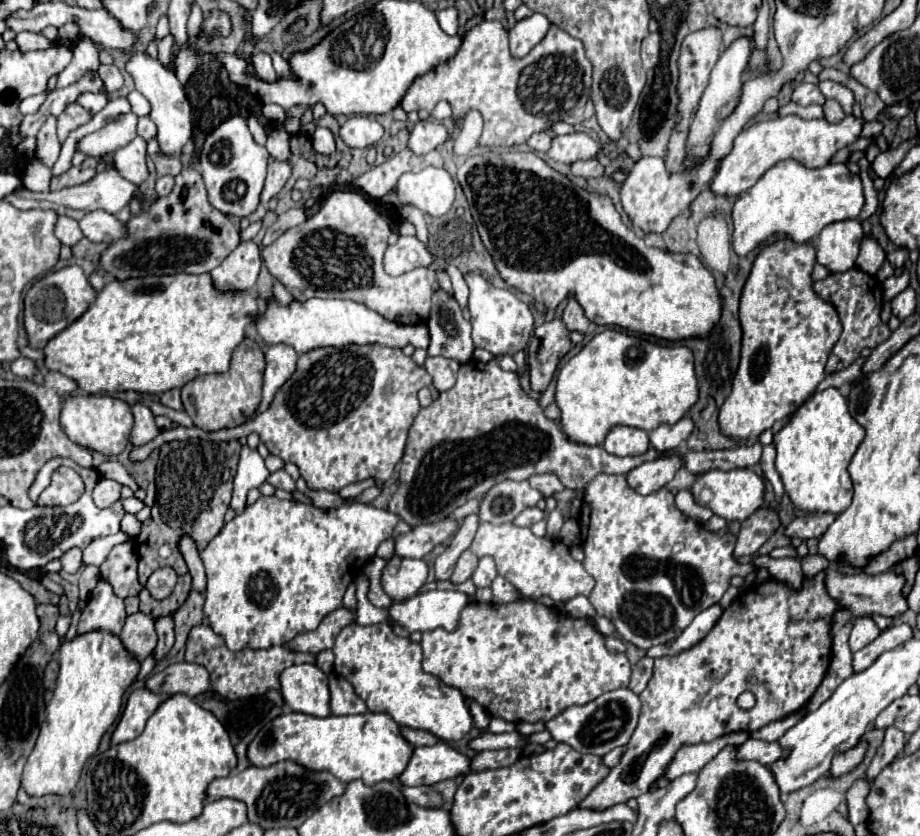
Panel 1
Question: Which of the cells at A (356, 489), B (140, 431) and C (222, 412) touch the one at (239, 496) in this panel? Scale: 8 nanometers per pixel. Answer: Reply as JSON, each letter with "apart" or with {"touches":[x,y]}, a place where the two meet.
{"A":"apart","B":"apart","C":"apart"}

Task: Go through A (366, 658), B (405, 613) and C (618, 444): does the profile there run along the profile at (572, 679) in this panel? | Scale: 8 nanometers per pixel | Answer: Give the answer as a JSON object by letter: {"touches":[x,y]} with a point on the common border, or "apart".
{"A":{"touches":[437,676]},"B":{"touches":[457,624]},"C":"apart"}

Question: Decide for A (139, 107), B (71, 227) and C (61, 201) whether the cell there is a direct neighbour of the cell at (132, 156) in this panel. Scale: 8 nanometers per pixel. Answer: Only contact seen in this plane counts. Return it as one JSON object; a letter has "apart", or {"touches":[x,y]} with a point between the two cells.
{"A":"apart","B":"apart","C":{"touches":[123,177]}}

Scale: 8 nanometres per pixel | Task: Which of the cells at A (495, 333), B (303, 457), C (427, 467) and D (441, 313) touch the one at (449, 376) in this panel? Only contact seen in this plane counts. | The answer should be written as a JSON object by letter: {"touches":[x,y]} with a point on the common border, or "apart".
{"A":"apart","B":{"touches":[428,374]},"C":{"touches":[453,384]},"D":{"touches":[445,357]}}

